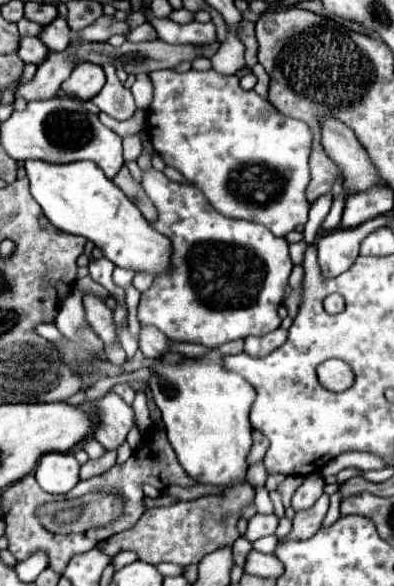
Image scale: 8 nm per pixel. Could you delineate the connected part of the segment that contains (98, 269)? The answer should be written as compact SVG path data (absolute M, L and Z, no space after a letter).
M93 258L91 262L89 262L89 276L97 282L97 284L101 284L107 292L109 292L109 296L113 296L115 300L119 300L119 302L123 302L125 300L125 290L123 288L117 288L115 284L113 284L113 280L111 280L111 272L113 272L113 268L115 268L115 264L109 264L109 260L105 260L105 258Z

